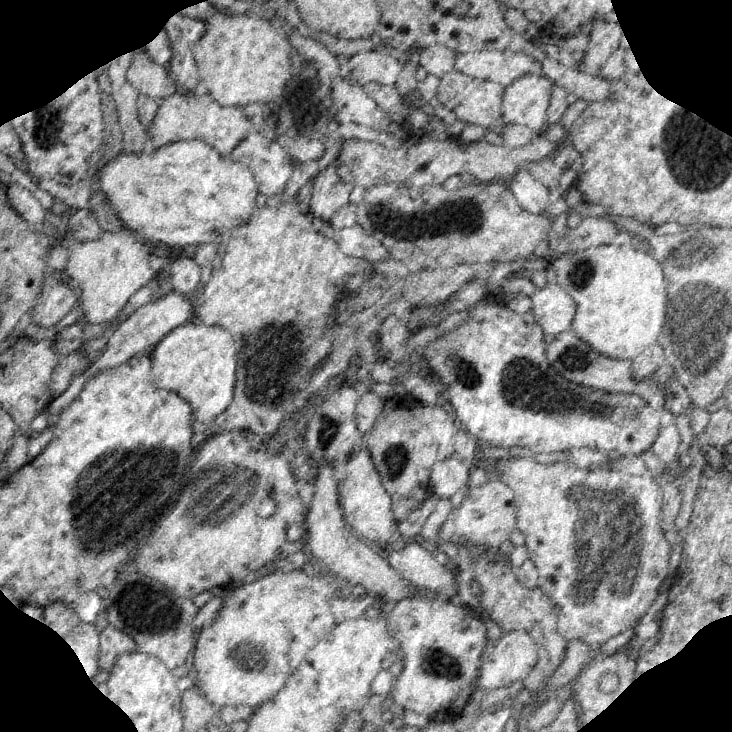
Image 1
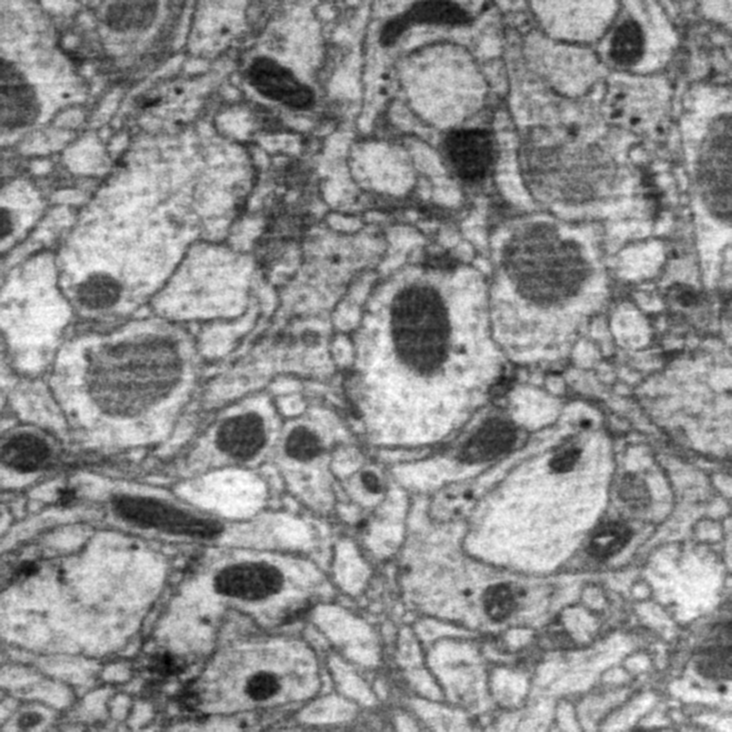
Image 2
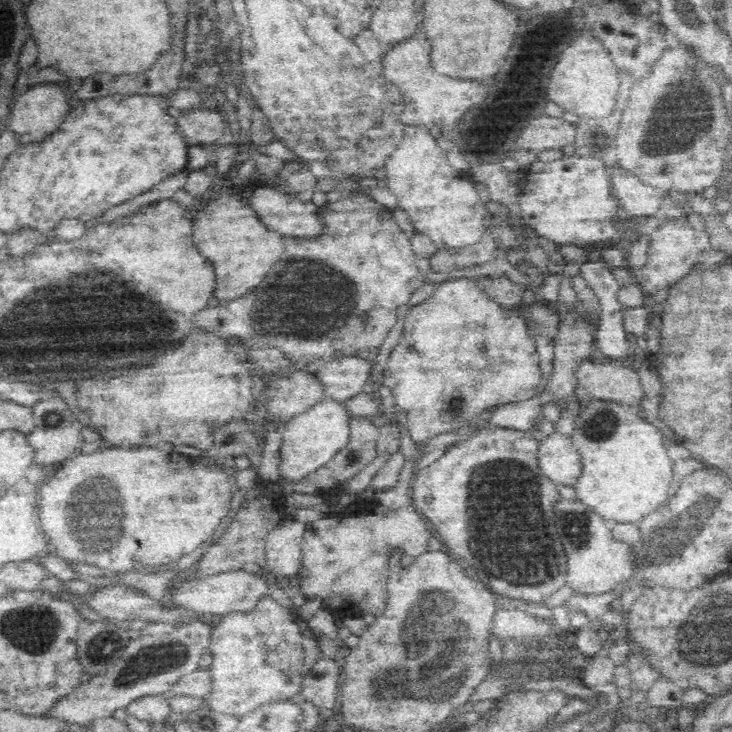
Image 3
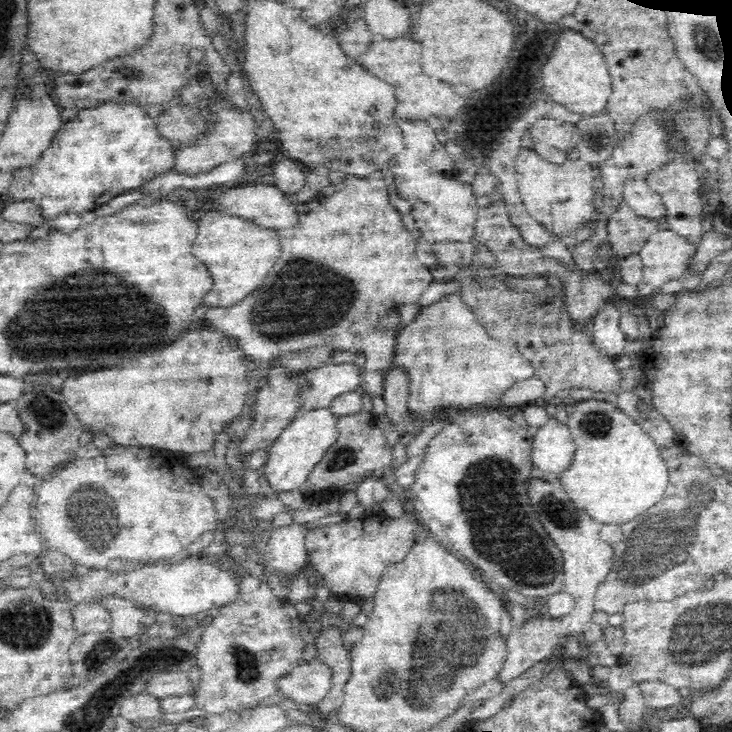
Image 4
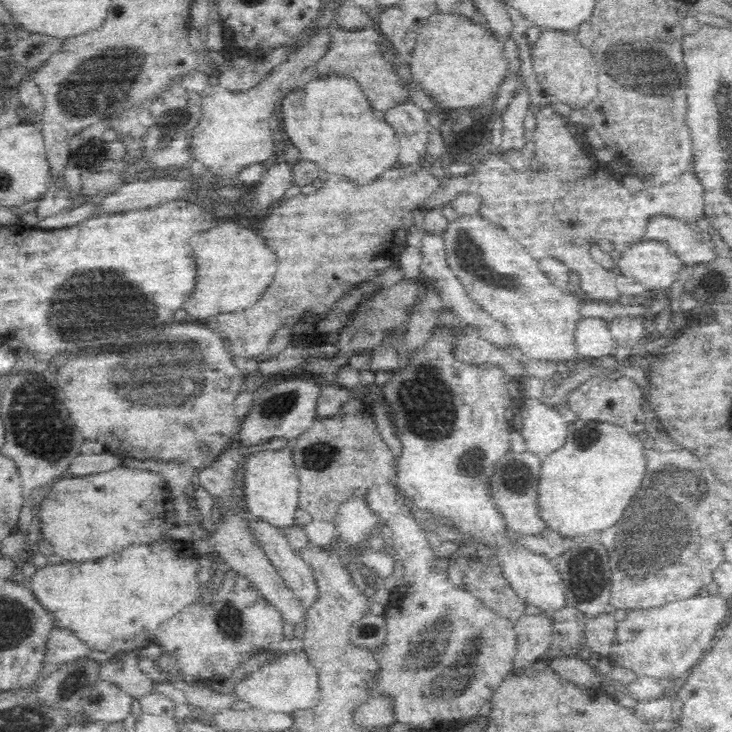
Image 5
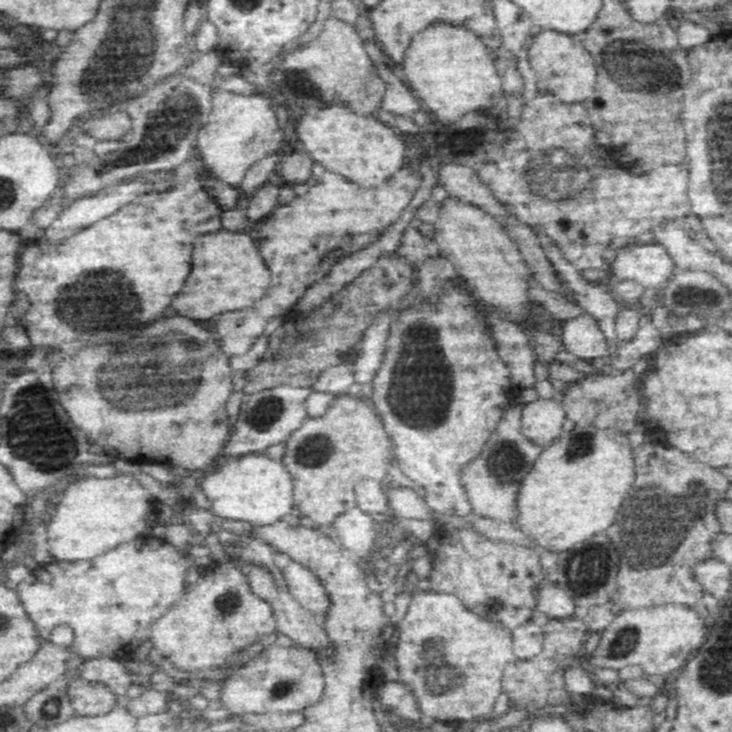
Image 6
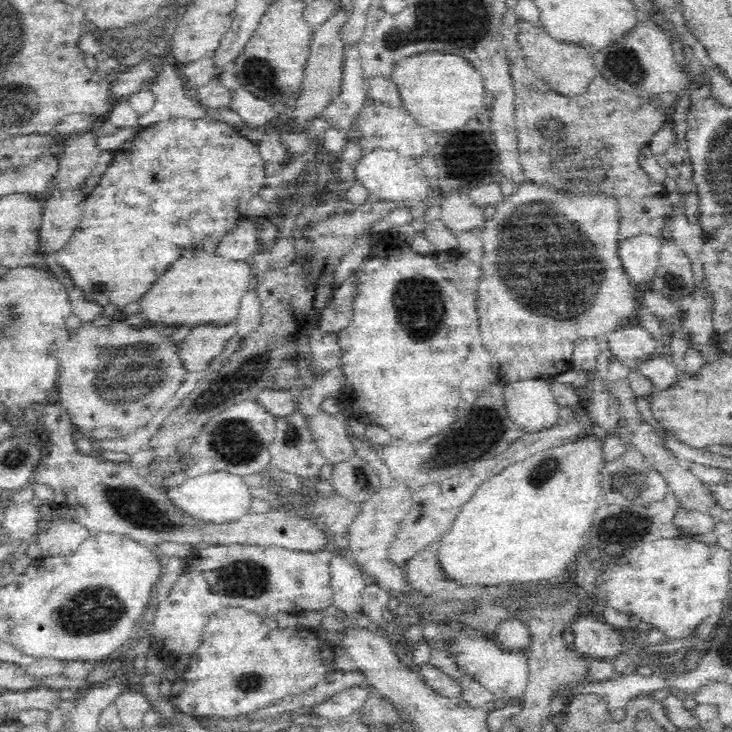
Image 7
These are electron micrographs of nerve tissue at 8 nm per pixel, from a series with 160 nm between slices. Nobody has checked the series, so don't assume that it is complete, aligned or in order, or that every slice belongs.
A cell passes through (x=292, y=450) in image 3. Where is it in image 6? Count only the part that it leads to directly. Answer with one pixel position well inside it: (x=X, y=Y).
(x=257, y=490)

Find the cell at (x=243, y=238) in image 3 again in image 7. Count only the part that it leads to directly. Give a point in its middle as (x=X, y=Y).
(x=201, y=290)

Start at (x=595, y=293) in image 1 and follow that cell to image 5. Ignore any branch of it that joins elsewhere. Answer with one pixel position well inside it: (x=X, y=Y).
(x=584, y=487)

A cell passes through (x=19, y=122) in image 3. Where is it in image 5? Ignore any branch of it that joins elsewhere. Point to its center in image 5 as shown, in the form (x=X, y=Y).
(x=17, y=169)

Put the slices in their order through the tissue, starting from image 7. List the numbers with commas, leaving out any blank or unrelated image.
7, 2, 6, 5, 1, 4, 3

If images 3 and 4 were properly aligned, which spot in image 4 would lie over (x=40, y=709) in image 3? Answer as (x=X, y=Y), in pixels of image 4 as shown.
(x=40, y=709)

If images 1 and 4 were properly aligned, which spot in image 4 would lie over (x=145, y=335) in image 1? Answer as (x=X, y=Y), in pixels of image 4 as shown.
(x=214, y=203)

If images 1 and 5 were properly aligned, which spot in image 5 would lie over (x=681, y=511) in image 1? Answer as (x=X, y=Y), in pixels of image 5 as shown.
(x=520, y=677)

